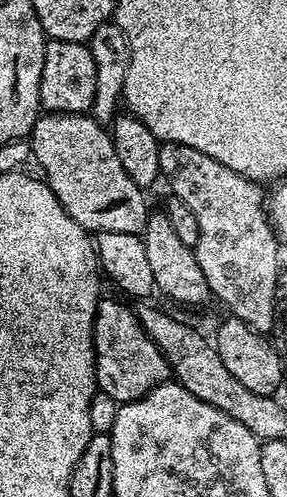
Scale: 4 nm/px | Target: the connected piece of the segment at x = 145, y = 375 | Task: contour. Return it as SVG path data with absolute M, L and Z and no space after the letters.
M101 298L94 317L94 353L96 354L96 386L102 393L110 393L118 404L129 403L150 393L152 387L169 378L170 368L154 341L142 329L135 310L127 302Z

